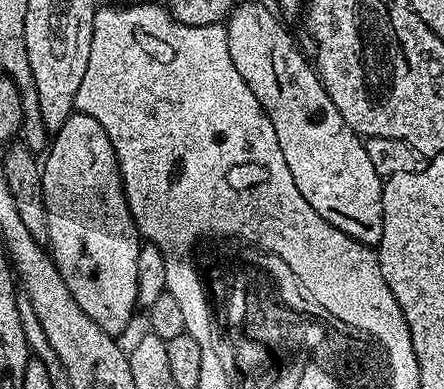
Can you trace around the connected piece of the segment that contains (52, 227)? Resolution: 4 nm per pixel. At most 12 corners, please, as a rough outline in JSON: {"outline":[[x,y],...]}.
{"outline":[[74,112],[43,159],[46,246],[120,336],[142,239],[114,144]]}

